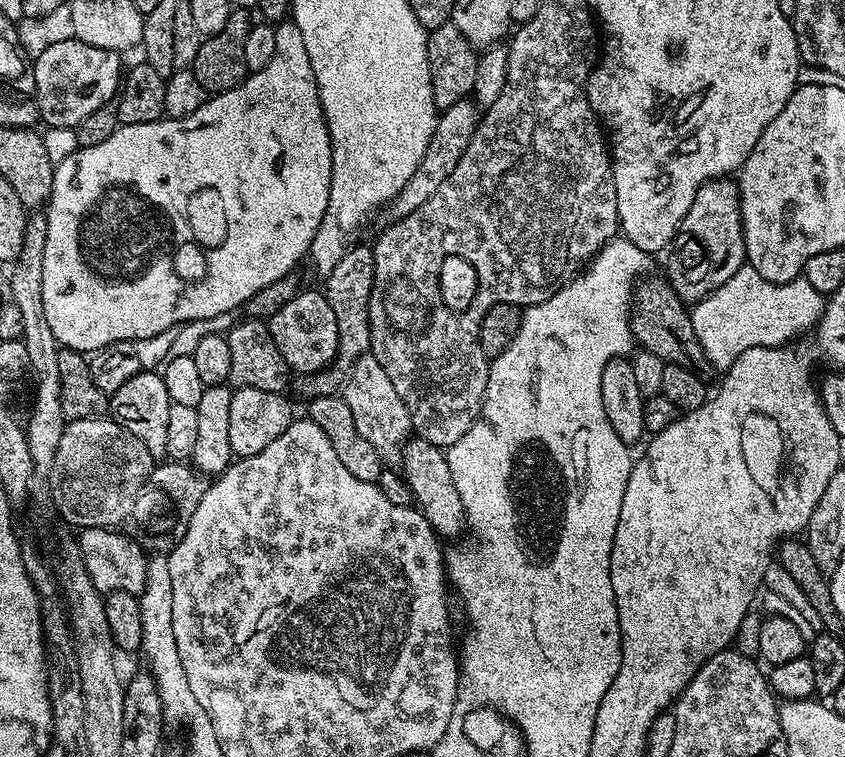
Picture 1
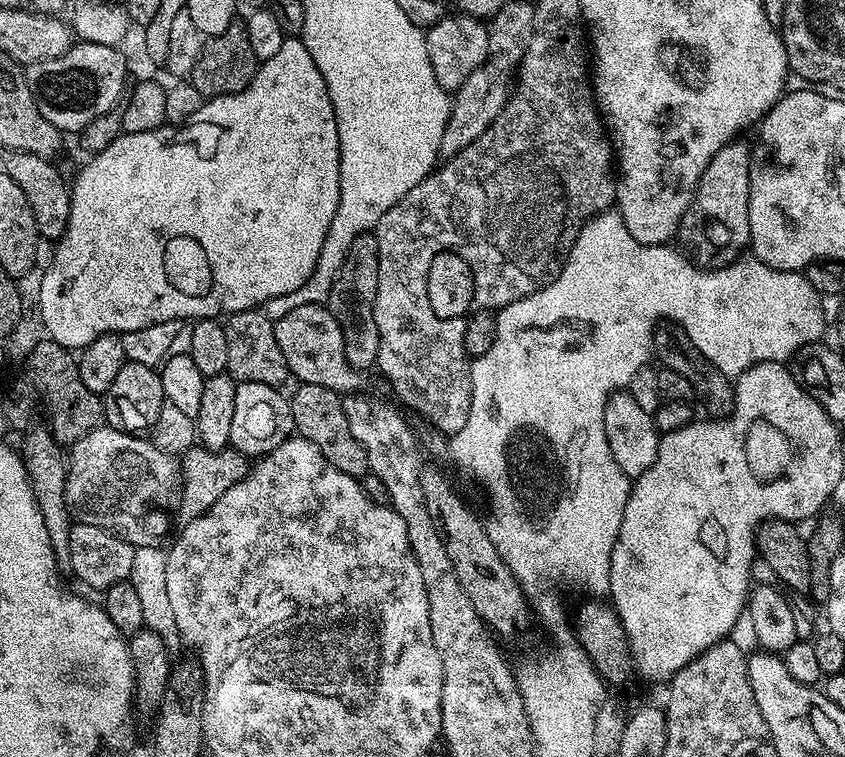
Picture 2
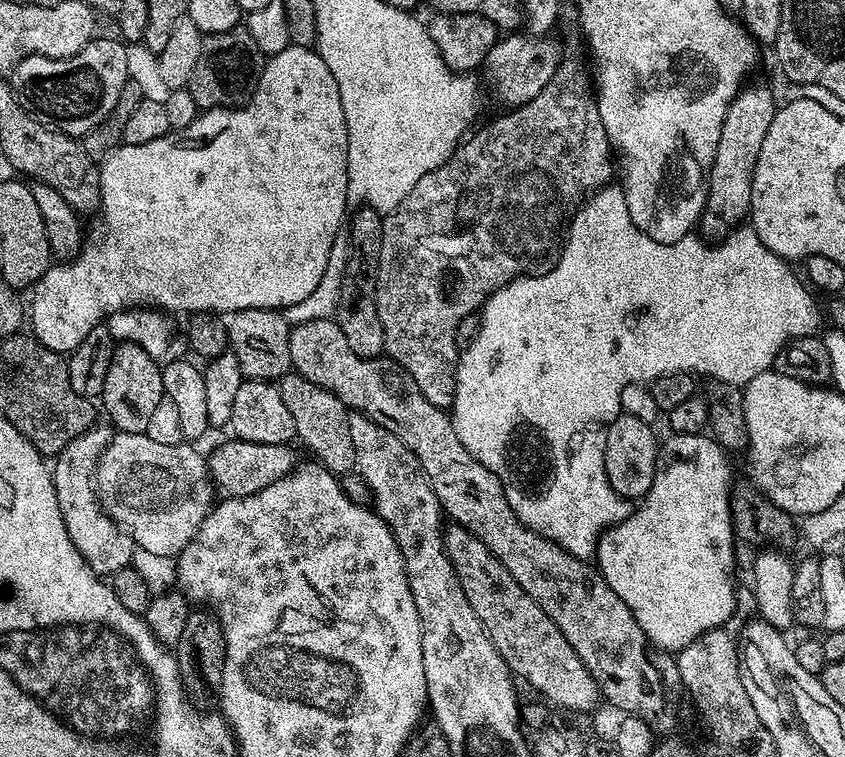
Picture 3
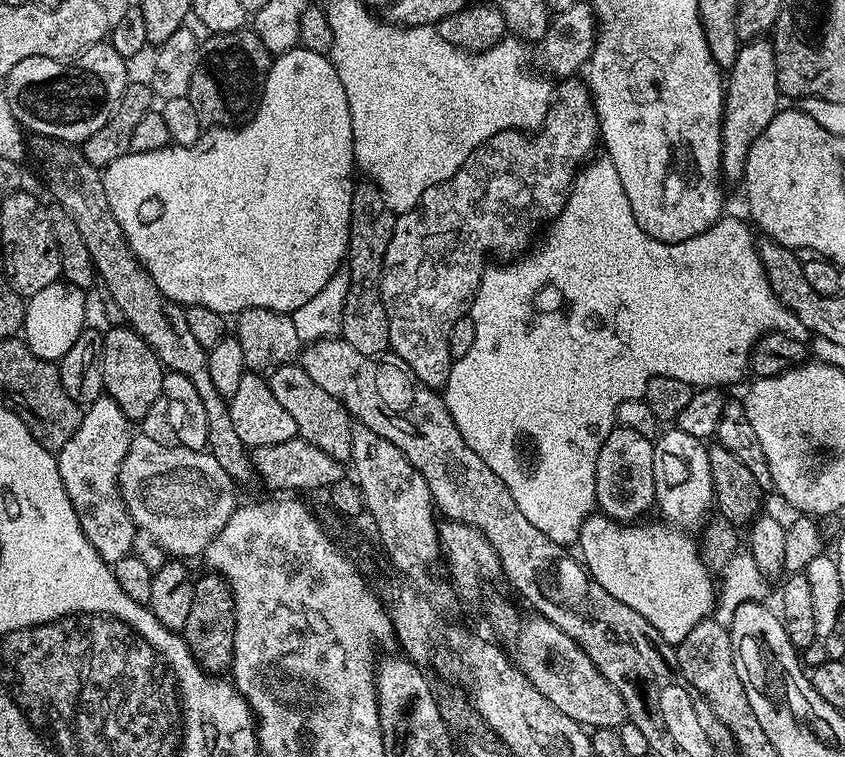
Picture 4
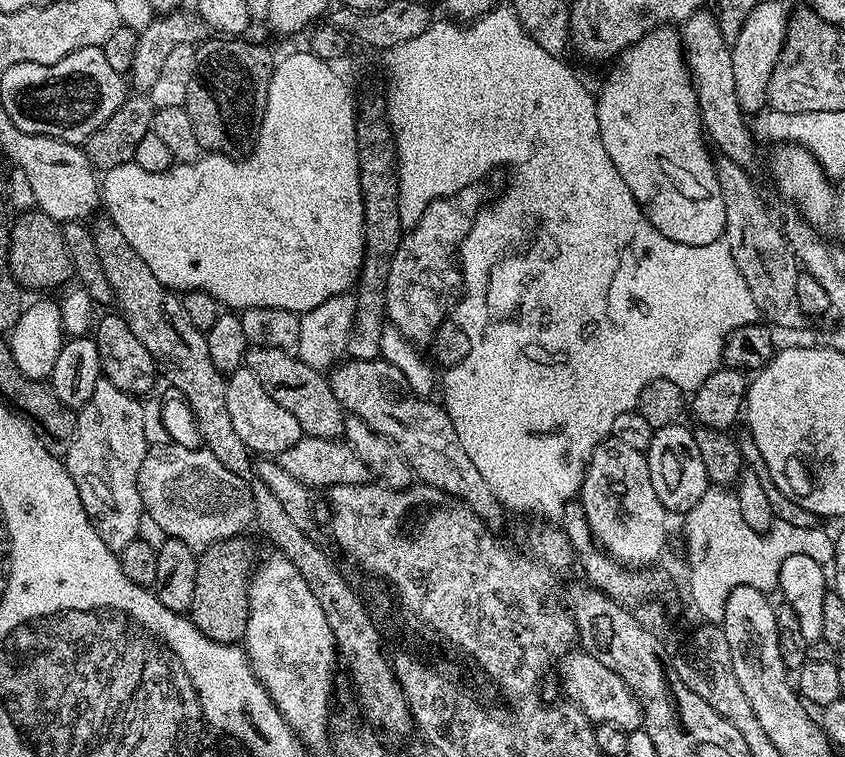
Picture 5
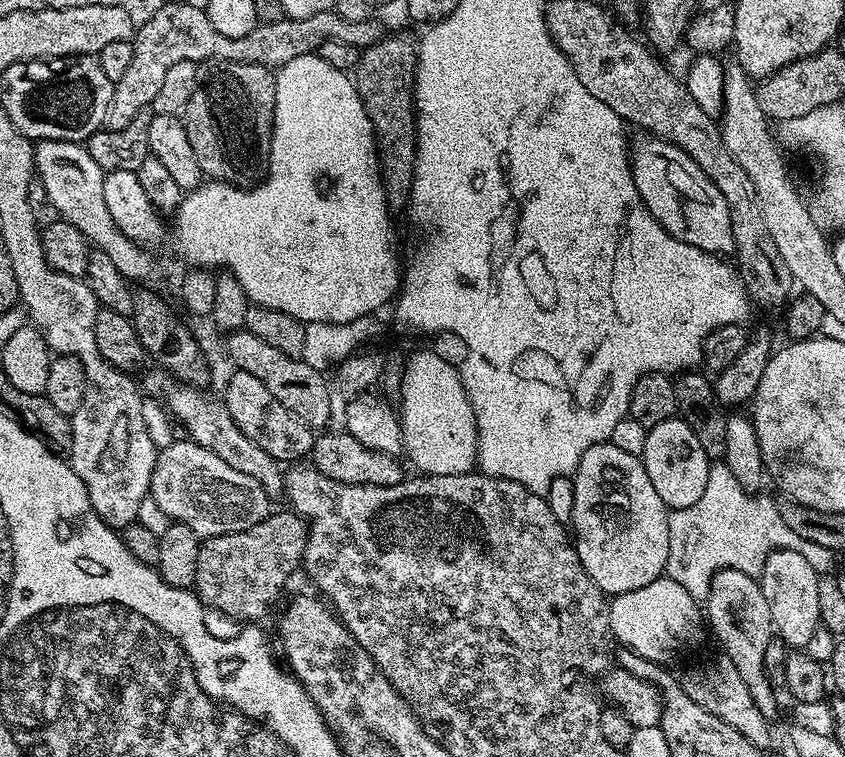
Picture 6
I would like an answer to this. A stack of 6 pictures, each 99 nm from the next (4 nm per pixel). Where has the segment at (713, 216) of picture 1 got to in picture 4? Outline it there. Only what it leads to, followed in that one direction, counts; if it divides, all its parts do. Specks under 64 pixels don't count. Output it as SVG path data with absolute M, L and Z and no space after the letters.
M764 38L741 43L726 72L724 118L720 125L720 171L725 181L743 181L750 146L776 117L776 96L776 52L771 43Z

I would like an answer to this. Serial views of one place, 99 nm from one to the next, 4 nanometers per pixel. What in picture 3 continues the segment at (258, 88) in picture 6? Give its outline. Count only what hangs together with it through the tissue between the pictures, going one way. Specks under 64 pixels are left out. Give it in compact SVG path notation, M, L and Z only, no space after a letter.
M237 26L222 34L205 36L202 54L198 54L198 63L194 65L194 74L190 74L187 90L200 110L243 108L252 101L265 63L266 57L258 50L258 42L250 38L247 27Z

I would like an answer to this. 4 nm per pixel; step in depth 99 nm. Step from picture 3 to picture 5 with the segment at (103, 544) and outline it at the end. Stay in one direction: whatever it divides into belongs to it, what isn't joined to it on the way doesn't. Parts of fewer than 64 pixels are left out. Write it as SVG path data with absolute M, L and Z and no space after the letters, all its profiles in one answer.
M101 379L90 394L90 402L79 409L74 438L62 459L74 486L78 486L78 498L98 530L102 542L119 554L140 535L140 519L146 514L138 490L138 470L146 458L150 445L146 442L146 430L142 430L143 403L137 397L126 394L114 386L114 382Z

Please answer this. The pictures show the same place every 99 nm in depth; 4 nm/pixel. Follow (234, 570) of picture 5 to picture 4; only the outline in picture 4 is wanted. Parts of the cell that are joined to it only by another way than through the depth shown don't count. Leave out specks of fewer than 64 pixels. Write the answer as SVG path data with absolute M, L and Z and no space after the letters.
M206 572L196 580L194 602L190 615L186 617L183 630L184 641L190 654L200 663L200 667L209 674L224 674L229 671L234 658L234 630L236 629L236 607L229 586L223 577Z

